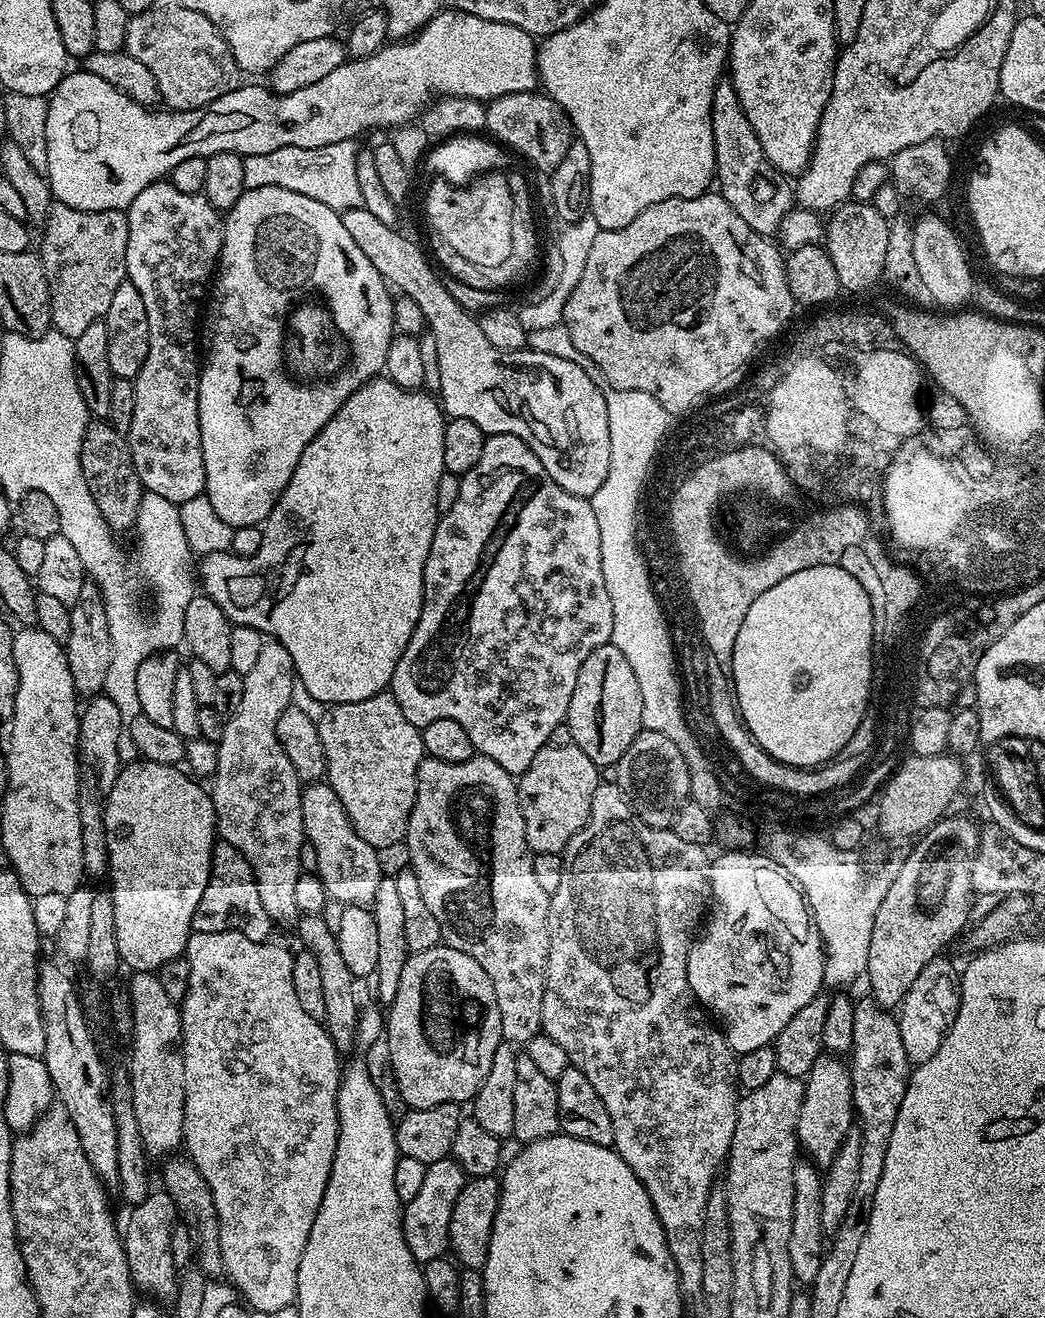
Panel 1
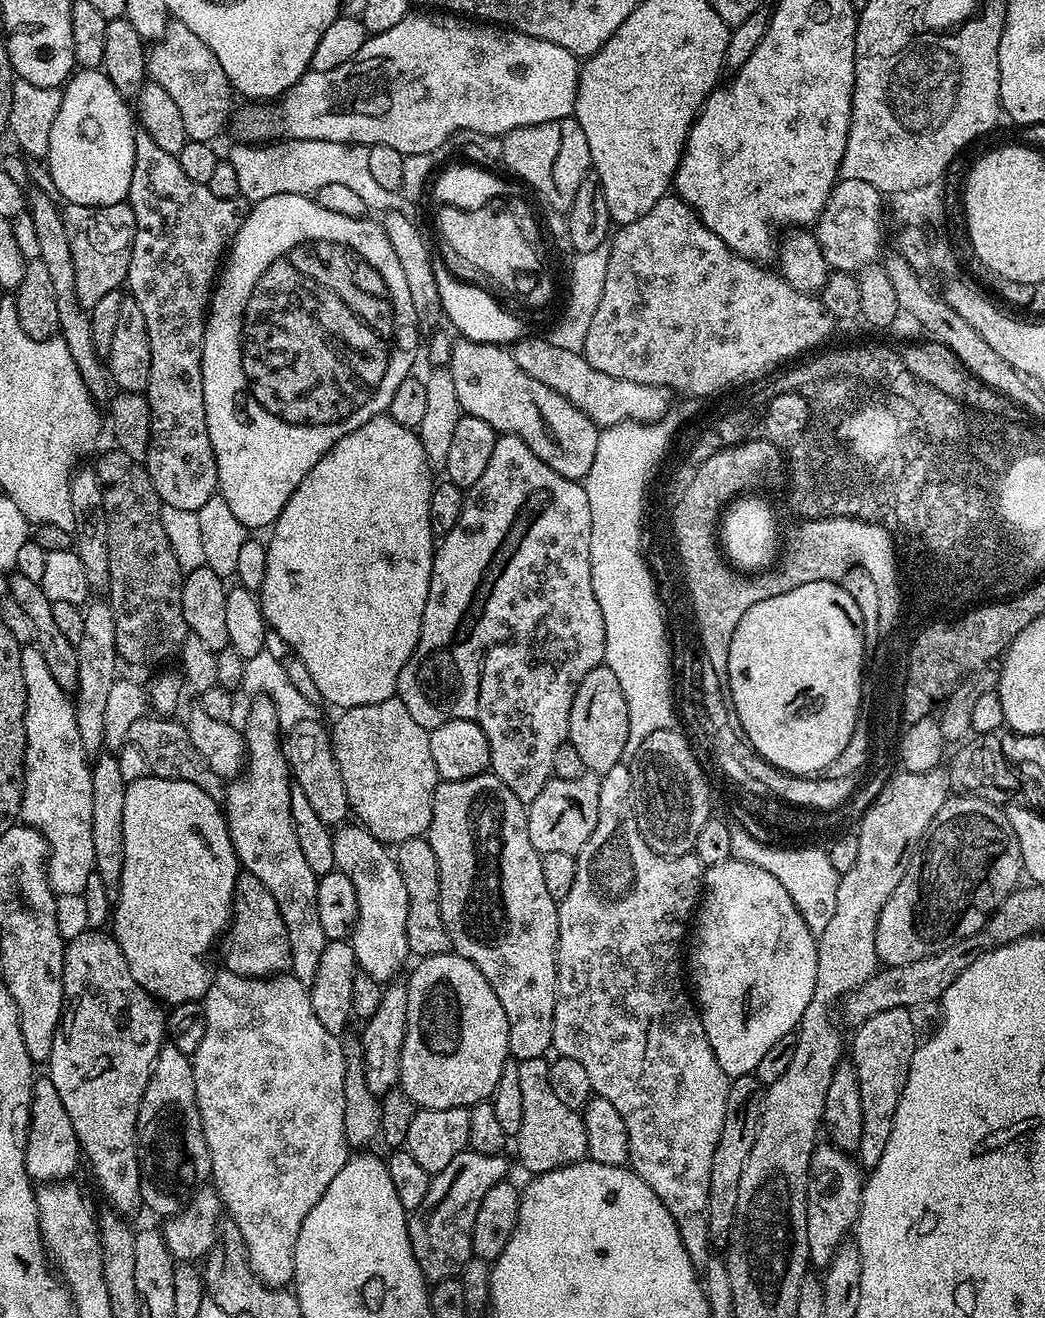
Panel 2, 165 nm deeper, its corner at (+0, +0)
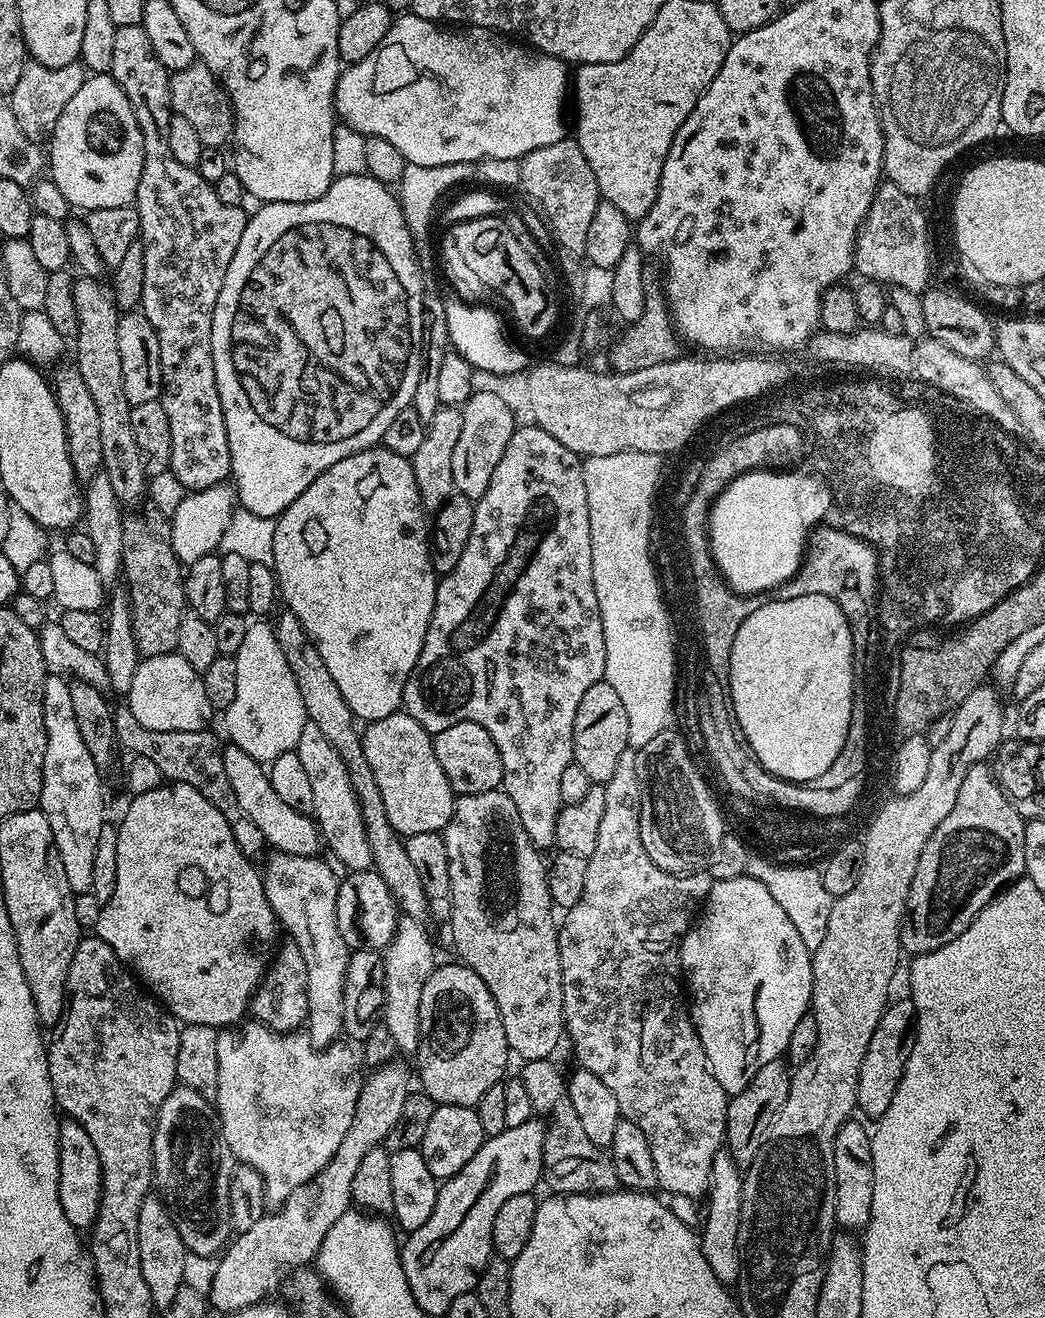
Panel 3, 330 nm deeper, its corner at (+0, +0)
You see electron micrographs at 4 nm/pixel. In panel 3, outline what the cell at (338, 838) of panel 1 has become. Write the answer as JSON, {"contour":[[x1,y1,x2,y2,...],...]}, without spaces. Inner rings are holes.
{"contour":[[404,918,396,925,394,938,383,949,384,957,384,1007,382,1023,390,1030,394,1038,397,1053,415,1053,420,1045,420,1007,422,1006,422,986,426,978,438,966,436,952,432,949,432,940,428,937,427,927]]}

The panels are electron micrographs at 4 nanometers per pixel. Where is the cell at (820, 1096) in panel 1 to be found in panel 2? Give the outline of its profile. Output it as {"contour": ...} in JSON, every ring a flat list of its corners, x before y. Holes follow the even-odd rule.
{"contour":[[817,1143,810,1158,810,1170,808,1171,808,1193,806,1194,806,1242,808,1243,808,1259,811,1267,823,1270,828,1267,830,1258,834,1258,834,1250,855,1229,856,1220,860,1217,860,1203,864,1193,865,1177,862,1169,849,1153,841,1148,833,1148,831,1143]]}

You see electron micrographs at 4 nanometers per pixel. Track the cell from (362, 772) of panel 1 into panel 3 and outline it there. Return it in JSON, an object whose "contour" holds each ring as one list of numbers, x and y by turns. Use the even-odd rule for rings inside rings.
{"contour":[[403,710,378,718,363,729,364,753,370,770,374,770,374,782,382,790,382,806,386,806,386,818,401,837,427,832,443,833,450,822,456,805,456,796,446,774,434,754,433,733,428,732,413,716]]}

